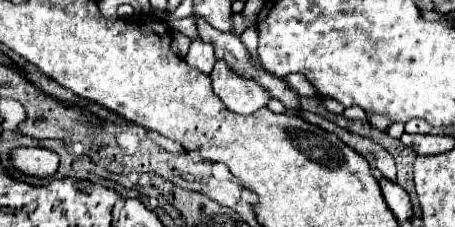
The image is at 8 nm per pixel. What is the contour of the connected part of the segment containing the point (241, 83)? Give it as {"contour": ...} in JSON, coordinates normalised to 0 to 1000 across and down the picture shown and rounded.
{"contour":[[[479,269],[470,286],[470,313],[462,330],[466,348],[466,383],[470,383],[470,410],[488,436],[488,454],[510,489],[510,498],[532,498],[532,507],[549,507],[576,471],[585,471],[589,436],[589,401],[585,392],[571,392],[571,374],[554,366],[554,348],[541,348],[541,339],[527,339],[523,322],[514,322],[510,304],[501,304],[501,286],[492,269]]]}

